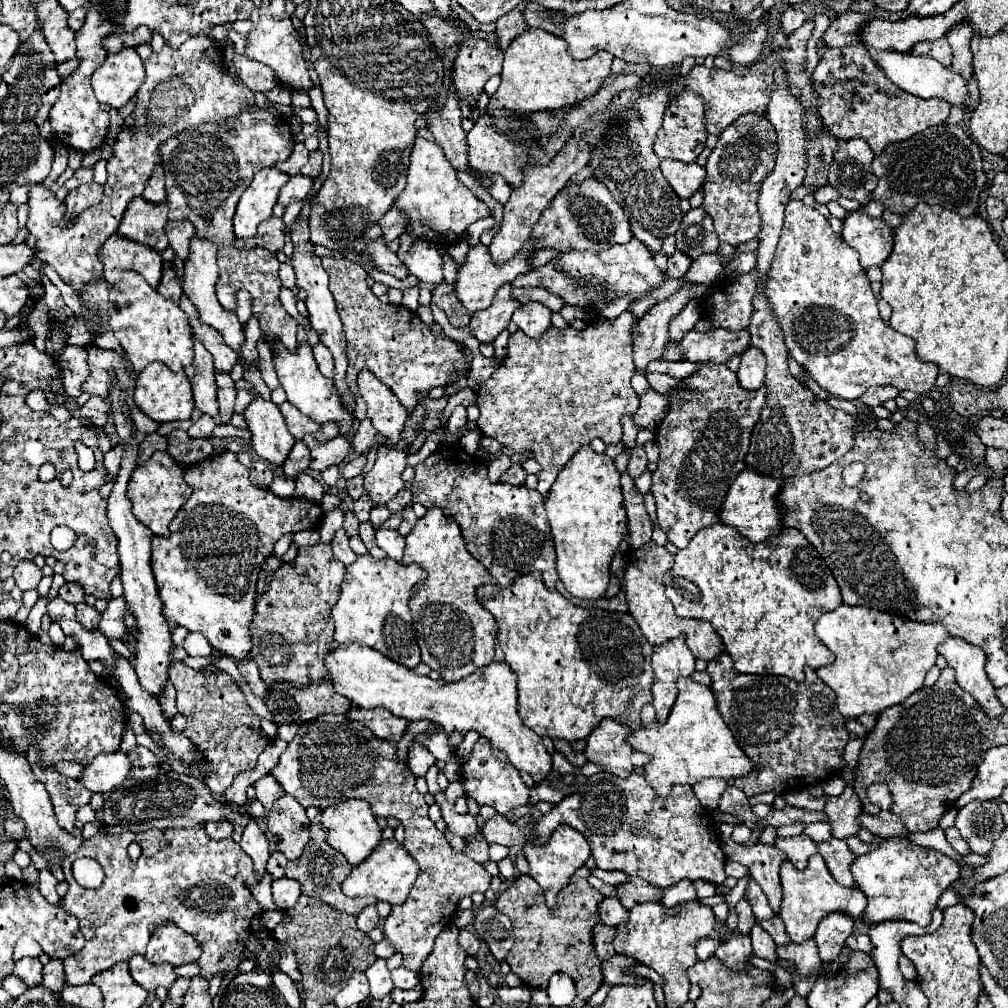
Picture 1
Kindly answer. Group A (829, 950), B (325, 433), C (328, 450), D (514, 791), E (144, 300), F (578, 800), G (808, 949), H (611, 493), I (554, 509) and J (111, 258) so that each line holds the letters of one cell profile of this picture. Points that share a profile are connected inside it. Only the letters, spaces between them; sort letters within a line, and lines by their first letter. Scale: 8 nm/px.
A
B
C
D
E
F
G
H I
J

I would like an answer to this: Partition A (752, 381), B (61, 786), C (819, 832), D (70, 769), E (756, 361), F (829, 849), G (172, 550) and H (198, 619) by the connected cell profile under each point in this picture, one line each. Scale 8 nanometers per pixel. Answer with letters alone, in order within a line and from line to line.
A E
B
C
D
F
G H

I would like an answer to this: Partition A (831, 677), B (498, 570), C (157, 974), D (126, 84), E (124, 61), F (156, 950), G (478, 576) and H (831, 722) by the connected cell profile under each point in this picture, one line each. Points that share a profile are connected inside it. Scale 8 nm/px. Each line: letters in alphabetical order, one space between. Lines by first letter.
A
B
C
D E
F
G
H

